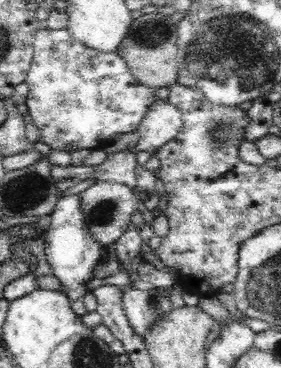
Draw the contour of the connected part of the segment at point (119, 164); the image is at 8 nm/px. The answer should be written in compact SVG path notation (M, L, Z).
M120 150L120 152L111 154L103 164L96 168L96 172L90 177L96 182L108 181L133 188L137 182L135 175L137 165L134 152Z

